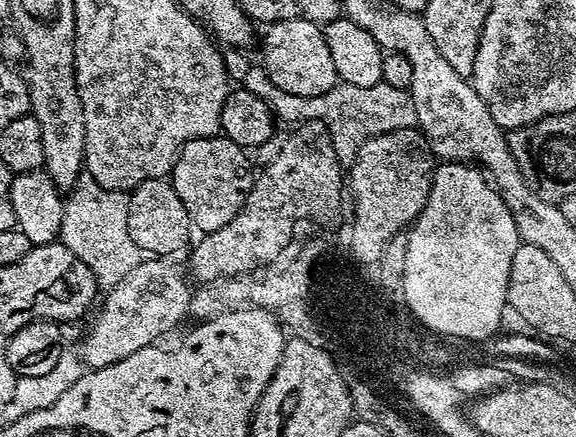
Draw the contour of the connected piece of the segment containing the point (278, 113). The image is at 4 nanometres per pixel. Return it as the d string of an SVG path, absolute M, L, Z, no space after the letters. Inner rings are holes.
M229 50L224 53L225 69L234 81L243 81L243 86L255 98L263 98L278 121L286 120L289 126L305 123L306 120L318 120L327 126L331 134L331 142L335 146L337 160L342 166L352 165L359 150L371 138L379 134L387 134L404 128L417 128L415 102L407 88L376 84L375 86L351 86L337 83L327 94L318 96L300 96L287 94L287 90L279 90L275 82L265 73L264 67L249 68L249 60L244 51ZM245 76L245 80L243 79Z

